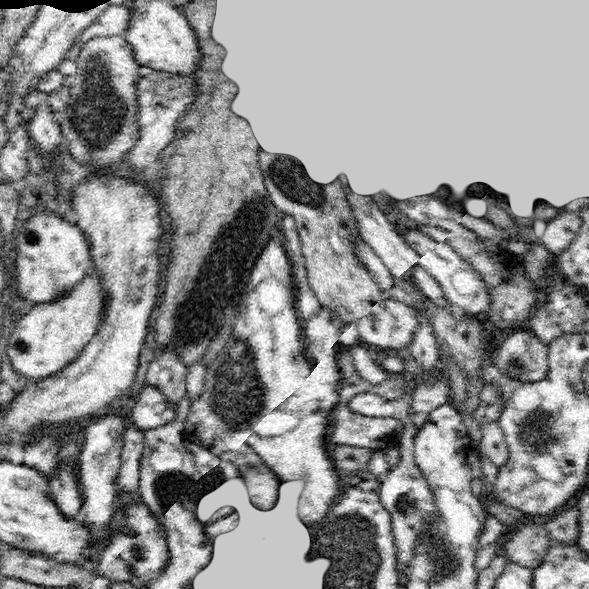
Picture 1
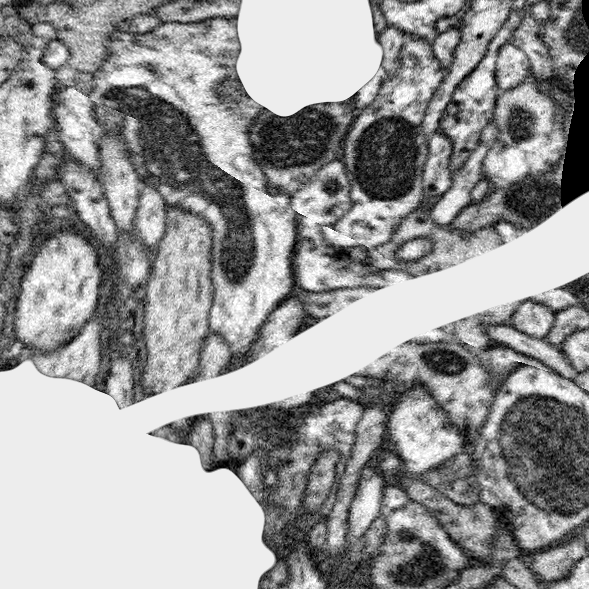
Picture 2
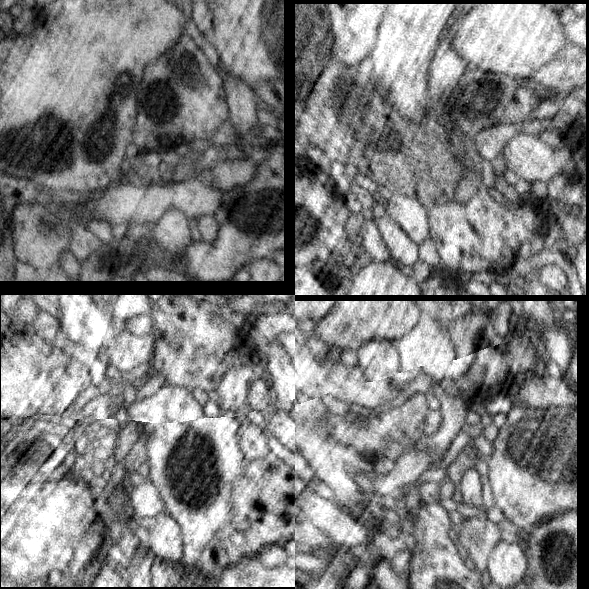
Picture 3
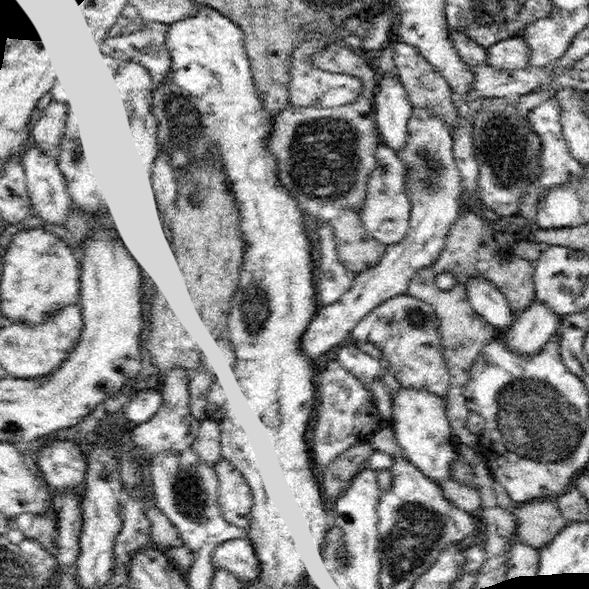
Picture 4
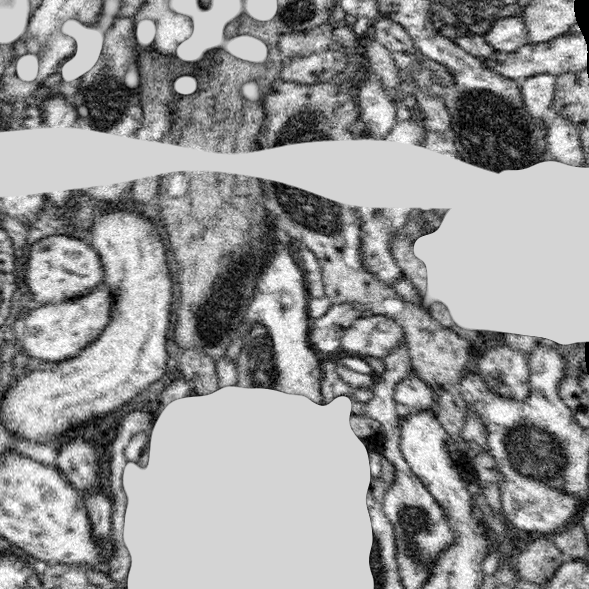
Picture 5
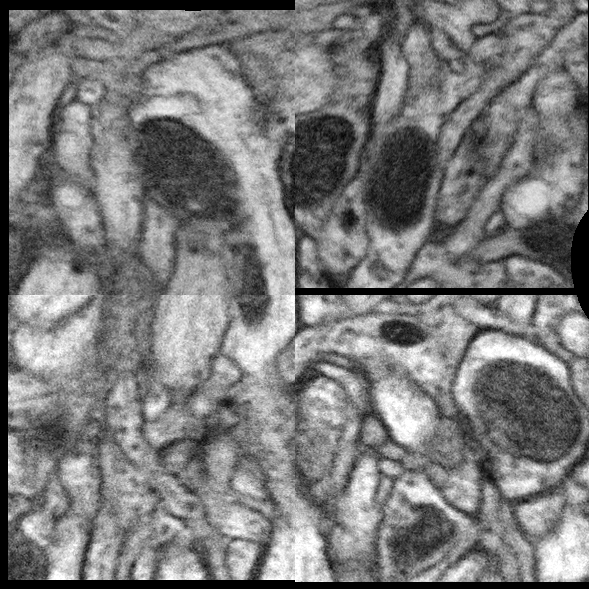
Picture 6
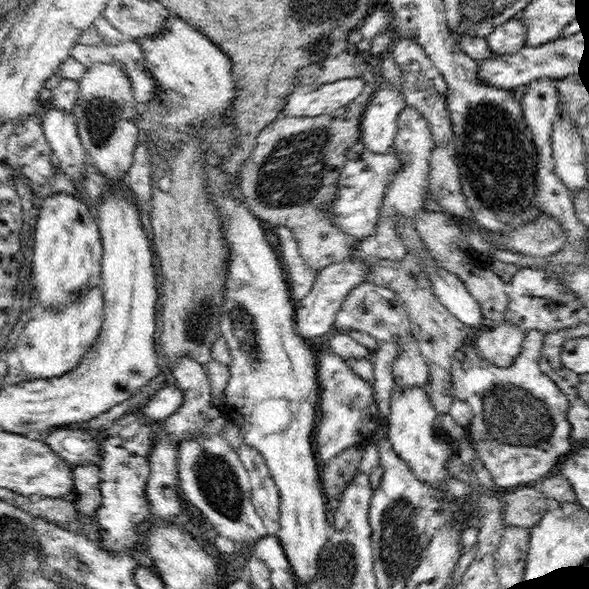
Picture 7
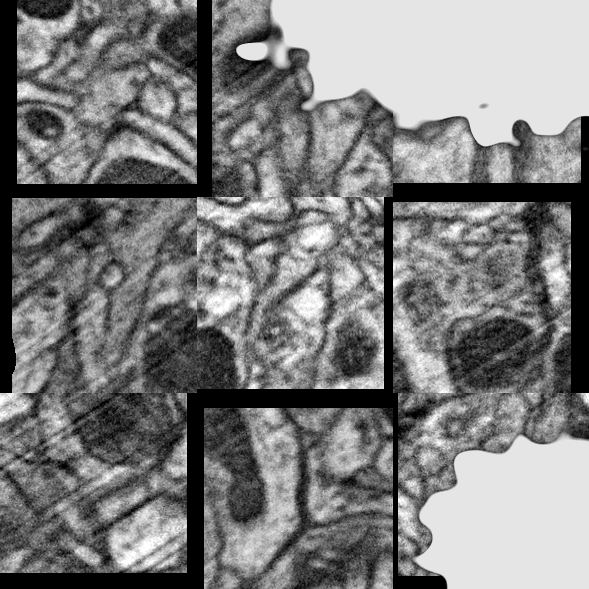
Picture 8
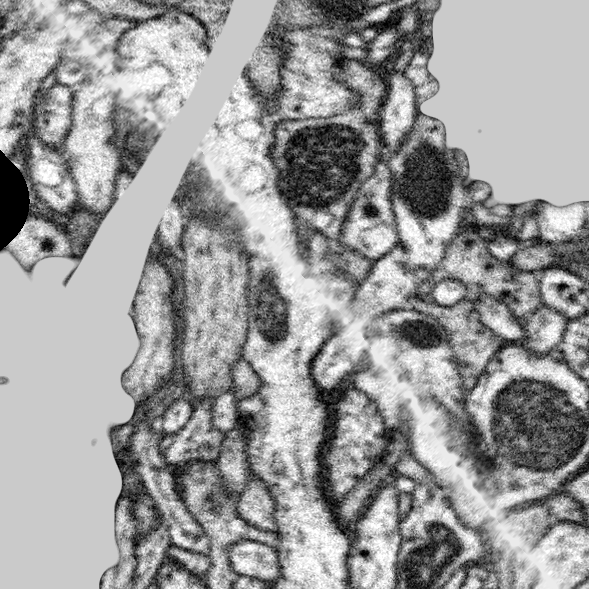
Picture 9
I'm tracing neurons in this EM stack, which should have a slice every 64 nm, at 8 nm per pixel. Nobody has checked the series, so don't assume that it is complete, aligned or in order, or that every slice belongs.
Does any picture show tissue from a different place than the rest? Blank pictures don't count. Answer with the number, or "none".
3

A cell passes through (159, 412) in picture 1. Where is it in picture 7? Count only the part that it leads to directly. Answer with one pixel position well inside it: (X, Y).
(169, 400)

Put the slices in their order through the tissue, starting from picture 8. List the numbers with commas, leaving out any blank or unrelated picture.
8, 2, 6, 9, 4, 7, 5, 1

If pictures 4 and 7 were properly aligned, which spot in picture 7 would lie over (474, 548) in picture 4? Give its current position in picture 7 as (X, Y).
(462, 536)

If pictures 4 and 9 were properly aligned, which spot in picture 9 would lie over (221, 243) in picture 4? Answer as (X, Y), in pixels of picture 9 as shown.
(234, 259)

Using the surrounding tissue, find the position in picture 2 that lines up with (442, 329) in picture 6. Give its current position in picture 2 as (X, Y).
(483, 359)

